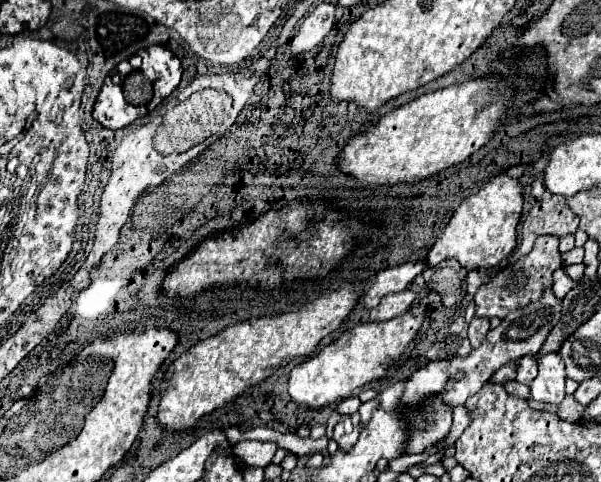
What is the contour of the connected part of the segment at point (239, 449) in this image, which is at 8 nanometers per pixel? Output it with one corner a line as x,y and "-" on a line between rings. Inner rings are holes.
240,440
234,446
234,454
246,464
246,466
268,466
272,456
276,454
278,444
276,442
254,442
254,440

